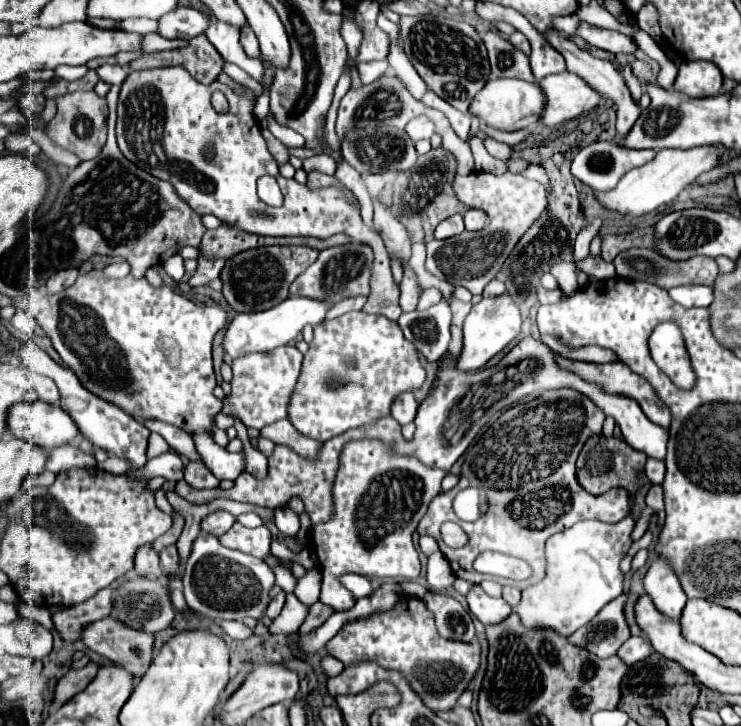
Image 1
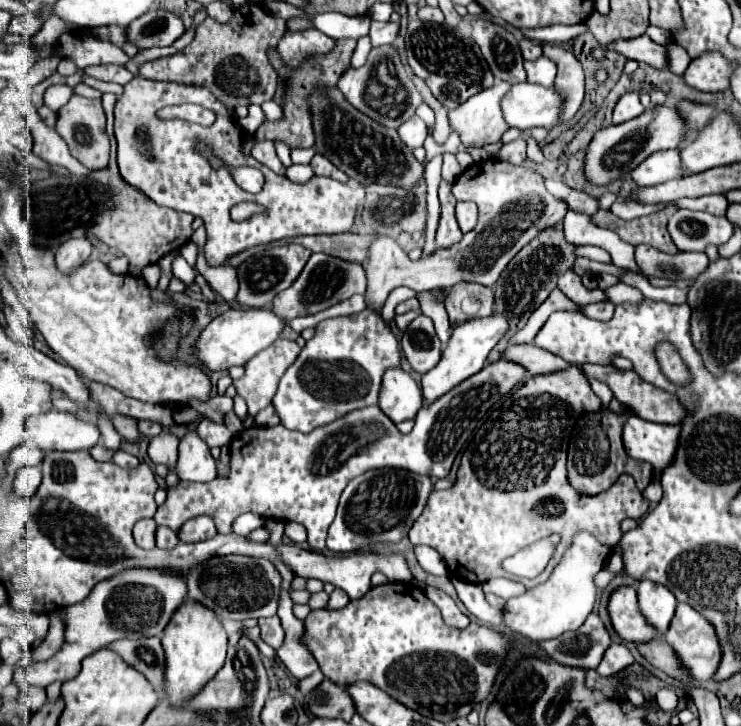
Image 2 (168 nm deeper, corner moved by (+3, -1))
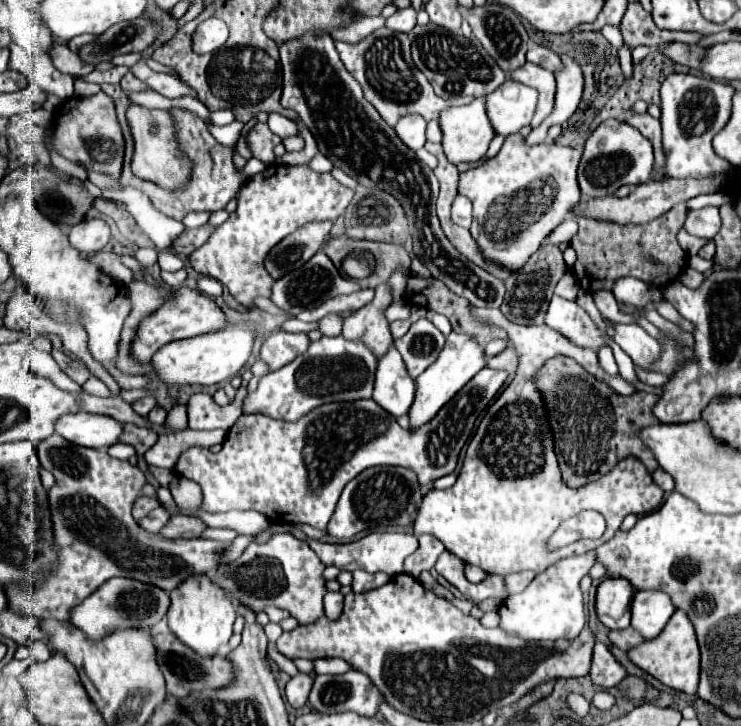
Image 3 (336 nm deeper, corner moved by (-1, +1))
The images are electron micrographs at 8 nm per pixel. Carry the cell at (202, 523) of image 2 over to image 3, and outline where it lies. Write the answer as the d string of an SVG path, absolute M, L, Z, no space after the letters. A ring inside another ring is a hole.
M172 515L168 525L160 531L160 535L168 539L194 539L204 533L208 525L198 519L198 517L188 517L188 515Z

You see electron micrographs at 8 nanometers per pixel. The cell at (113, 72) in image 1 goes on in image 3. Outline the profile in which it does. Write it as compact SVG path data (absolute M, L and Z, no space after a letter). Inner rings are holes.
M130 71L122 77L120 85L122 85L122 89L124 89L124 91L140 91L140 89L146 89L146 87L148 87L148 85L146 85L146 83L142 83L140 79L136 79Z

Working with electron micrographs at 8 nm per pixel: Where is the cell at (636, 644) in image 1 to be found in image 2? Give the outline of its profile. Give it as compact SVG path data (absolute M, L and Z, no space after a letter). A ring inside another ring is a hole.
M612 643L612 645L608 647L608 651L604 653L604 659L602 659L602 663L596 667L596 671L598 671L598 675L602 675L602 677L610 677L610 675L616 675L618 671L626 669L626 667L632 665L632 663L634 663L634 657L632 657L632 653L628 651L628 647L622 645L622 643Z

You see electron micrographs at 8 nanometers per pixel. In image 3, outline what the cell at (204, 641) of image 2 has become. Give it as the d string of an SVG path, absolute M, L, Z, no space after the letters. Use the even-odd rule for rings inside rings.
M210 577L188 579L188 583L182 583L176 587L176 591L170 591L170 599L172 603L168 609L168 627L180 639L180 643L190 647L202 659L212 659L220 653L220 649L228 649L232 625L236 619L236 605L232 605L220 587L210 583Z

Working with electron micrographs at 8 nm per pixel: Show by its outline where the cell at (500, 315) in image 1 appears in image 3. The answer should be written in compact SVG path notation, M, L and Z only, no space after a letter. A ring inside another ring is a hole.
M450 333L446 337L446 345L440 353L440 357L416 379L416 399L410 409L410 429L416 429L424 423L428 423L444 403L448 403L482 367L486 367L486 355L484 347L476 341L476 337L466 333Z

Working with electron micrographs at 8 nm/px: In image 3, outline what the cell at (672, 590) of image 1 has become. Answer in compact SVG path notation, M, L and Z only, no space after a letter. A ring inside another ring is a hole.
M638 591L632 601L632 627L646 639L654 639L662 633L674 611L676 607L664 591Z

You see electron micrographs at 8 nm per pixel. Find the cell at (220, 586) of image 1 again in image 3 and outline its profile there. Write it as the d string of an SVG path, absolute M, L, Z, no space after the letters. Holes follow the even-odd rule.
M280 533L264 545L250 545L238 559L218 567L212 583L222 587L234 603L244 605L254 613L262 611L266 605L274 605L290 611L290 615L298 619L300 625L304 625L324 615L322 597L326 587L322 571L324 565L320 559L316 559L316 553L308 547L306 541L300 541L290 533Z

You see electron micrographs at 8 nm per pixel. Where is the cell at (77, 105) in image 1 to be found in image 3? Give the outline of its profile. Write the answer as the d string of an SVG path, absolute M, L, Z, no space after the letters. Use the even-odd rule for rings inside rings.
M96 93L90 97L66 99L56 111L56 151L68 161L80 163L90 171L100 171L118 177L122 171L124 139L120 125L116 121L114 103L106 93Z

